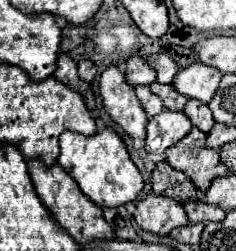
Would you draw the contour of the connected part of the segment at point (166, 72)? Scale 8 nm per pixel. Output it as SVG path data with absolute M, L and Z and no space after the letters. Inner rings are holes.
M157 53L147 57L147 63L157 71L157 81L159 83L171 83L175 73L179 71L177 63L167 55L167 53Z

